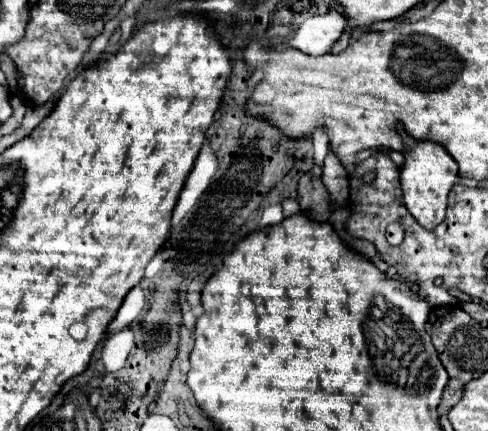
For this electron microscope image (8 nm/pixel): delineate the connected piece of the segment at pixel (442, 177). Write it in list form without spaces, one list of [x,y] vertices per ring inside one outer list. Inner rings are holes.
[[[400,132],[400,136],[404,138],[404,164],[400,168],[400,184],[402,184],[402,192],[404,192],[404,202],[406,202],[406,208],[408,212],[416,218],[416,222],[428,230],[436,228],[442,220],[444,220],[444,212],[446,212],[446,198],[448,198],[448,192],[450,188],[460,182],[460,176],[458,176],[458,164],[456,160],[438,144],[438,142],[432,142],[432,140],[414,140],[412,136],[404,136],[404,132]]]

